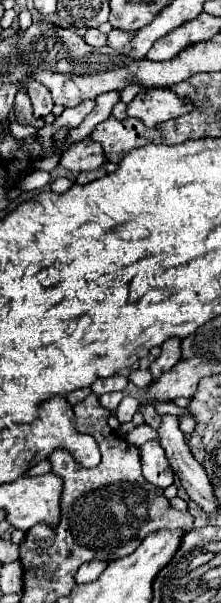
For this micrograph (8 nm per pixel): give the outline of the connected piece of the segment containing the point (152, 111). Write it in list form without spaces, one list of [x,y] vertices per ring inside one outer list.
[[[166,87],[144,89],[128,103],[128,117],[140,119],[146,127],[156,127],[168,119],[176,119],[186,111],[192,111],[194,105],[188,99],[180,99],[174,91]]]

